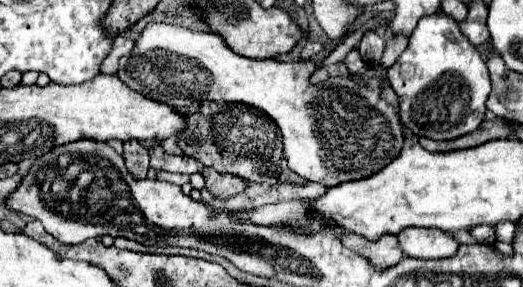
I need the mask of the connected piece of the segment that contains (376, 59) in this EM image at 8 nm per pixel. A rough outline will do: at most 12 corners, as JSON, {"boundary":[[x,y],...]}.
{"boundary":[[366,33],[358,51],[368,65],[380,65],[384,39]]}

